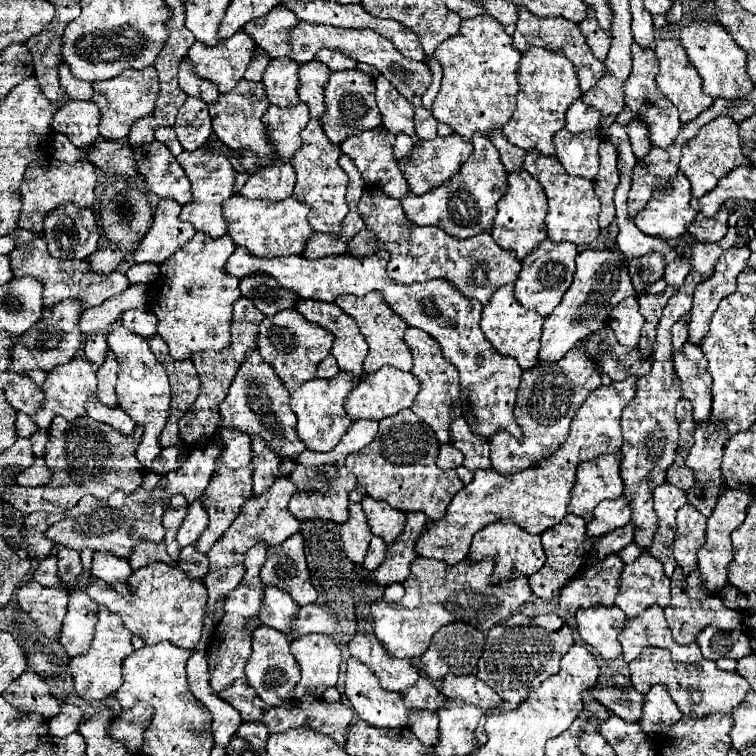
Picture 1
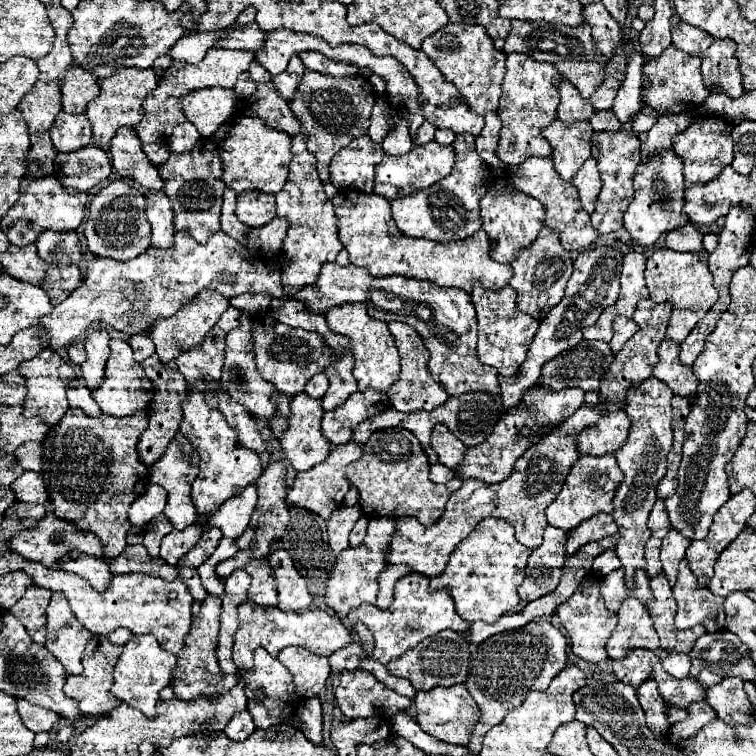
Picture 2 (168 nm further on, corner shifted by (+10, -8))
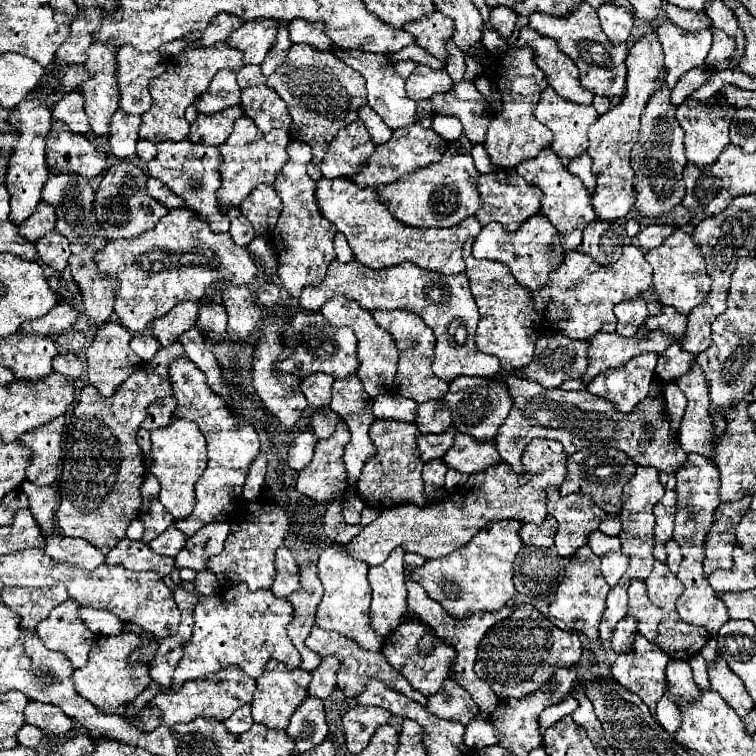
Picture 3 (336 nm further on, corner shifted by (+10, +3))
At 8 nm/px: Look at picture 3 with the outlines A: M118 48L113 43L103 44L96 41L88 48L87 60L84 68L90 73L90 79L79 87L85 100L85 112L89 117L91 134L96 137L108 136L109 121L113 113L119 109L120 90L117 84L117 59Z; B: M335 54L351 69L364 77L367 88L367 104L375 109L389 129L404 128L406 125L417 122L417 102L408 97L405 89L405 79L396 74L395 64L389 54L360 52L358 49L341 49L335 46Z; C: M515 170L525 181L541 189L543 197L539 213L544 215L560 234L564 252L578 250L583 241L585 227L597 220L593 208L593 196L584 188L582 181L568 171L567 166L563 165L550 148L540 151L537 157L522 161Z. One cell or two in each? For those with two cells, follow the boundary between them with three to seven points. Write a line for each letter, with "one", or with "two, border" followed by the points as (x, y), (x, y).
A: one
B: one
C: one

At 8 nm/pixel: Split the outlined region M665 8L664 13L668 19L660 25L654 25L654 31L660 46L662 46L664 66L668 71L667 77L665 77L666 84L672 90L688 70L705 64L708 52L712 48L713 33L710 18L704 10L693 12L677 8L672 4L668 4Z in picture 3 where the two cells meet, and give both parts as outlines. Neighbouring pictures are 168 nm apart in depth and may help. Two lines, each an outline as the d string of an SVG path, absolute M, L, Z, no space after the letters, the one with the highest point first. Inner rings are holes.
M668 4L665 8L664 13L668 18L667 20L672 21L674 25L684 29L684 31L711 29L710 18L704 10L693 12L692 10L677 8L676 5L672 4Z
M669 20L654 25L654 31L668 71L666 84L672 90L688 70L705 64L712 48L713 33L711 29L684 31Z

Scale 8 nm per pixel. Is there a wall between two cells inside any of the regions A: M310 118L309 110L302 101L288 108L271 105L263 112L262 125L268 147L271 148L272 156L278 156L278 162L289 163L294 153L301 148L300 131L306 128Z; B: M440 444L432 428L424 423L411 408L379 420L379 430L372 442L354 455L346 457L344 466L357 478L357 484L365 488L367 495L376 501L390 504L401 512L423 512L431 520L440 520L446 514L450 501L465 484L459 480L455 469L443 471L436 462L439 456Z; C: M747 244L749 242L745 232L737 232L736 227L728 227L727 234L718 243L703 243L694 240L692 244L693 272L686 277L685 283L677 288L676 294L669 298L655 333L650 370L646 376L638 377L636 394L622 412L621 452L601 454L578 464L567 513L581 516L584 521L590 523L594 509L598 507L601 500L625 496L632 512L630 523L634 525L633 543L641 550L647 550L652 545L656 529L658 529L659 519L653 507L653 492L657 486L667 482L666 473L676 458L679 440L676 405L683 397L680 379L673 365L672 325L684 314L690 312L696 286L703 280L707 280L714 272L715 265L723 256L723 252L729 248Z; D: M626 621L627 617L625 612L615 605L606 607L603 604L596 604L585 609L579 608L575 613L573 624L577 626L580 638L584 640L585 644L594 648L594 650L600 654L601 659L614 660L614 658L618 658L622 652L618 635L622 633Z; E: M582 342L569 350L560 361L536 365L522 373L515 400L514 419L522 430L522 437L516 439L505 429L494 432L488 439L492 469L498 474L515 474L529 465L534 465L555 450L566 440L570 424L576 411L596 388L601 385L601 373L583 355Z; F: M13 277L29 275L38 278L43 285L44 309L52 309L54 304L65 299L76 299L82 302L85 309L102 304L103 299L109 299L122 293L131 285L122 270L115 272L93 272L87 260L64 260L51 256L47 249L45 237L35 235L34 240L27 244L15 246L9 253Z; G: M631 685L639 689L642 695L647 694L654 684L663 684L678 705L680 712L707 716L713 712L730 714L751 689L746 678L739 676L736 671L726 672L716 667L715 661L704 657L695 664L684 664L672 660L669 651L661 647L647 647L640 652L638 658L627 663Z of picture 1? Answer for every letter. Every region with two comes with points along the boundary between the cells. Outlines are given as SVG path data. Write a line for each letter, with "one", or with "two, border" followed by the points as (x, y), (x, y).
A: one
B: one
C: two, border (621, 451), (622, 459), (619, 475), (623, 484), (623, 495)
D: one
E: one
F: one
G: one

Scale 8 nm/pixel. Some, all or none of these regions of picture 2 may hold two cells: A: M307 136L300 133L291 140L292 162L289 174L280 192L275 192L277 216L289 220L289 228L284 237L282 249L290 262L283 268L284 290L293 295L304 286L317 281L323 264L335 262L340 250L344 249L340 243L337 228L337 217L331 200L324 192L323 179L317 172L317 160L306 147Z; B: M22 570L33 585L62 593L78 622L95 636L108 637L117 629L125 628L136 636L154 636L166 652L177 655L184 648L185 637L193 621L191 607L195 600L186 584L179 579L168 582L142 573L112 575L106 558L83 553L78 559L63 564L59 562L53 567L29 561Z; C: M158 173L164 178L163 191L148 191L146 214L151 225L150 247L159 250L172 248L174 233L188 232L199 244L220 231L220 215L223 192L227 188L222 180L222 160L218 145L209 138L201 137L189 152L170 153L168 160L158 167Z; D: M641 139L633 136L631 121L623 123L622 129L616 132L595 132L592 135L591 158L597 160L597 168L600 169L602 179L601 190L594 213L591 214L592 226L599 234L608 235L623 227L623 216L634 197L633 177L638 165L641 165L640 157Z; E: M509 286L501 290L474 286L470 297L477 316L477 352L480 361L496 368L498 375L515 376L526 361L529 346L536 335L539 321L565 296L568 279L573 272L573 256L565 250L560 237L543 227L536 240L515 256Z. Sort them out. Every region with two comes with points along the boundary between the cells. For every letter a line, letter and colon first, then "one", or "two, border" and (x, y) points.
A: one
B: two, border (55, 566), (80, 575), (98, 592), (105, 590), (113, 575)
C: two, border (163, 190), (171, 205), (173, 212), (172, 227), (175, 231)
D: one
E: two, border (509, 286), (516, 292), (516, 306), (538, 321)

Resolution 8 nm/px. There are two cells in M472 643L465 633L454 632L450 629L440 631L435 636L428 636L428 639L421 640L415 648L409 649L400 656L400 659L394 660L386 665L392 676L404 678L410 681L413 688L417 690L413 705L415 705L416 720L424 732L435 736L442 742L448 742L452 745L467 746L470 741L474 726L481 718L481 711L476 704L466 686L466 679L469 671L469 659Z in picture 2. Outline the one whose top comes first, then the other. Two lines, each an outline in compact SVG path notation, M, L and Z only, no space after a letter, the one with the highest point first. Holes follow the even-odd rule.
M450 629L440 631L435 636L428 636L428 639L421 640L415 648L409 649L400 656L400 659L394 660L386 665L392 676L404 678L410 681L413 688L417 691L428 691L437 687L451 687L456 684L465 683L469 671L469 659L472 643L465 633L454 632Z
M466 683L456 684L448 688L437 687L428 691L417 691L413 698L415 705L416 720L424 732L435 736L442 742L452 745L467 746L470 741L474 726L481 718L481 711L470 692Z

